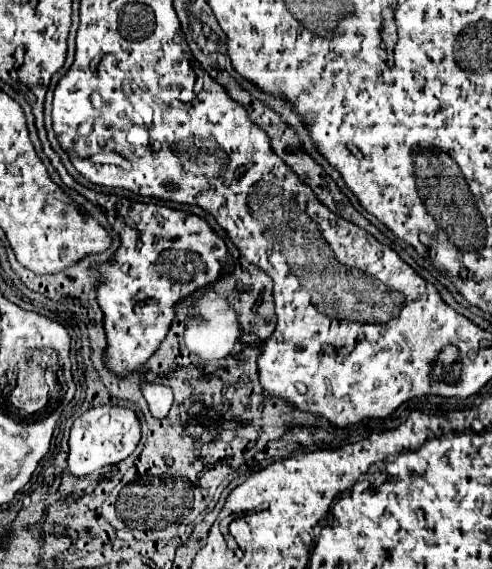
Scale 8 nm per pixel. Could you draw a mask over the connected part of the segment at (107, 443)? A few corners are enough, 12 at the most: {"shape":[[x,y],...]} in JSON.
{"shape":[[101,405],[71,427],[69,469],[93,473],[141,439],[133,409]]}

